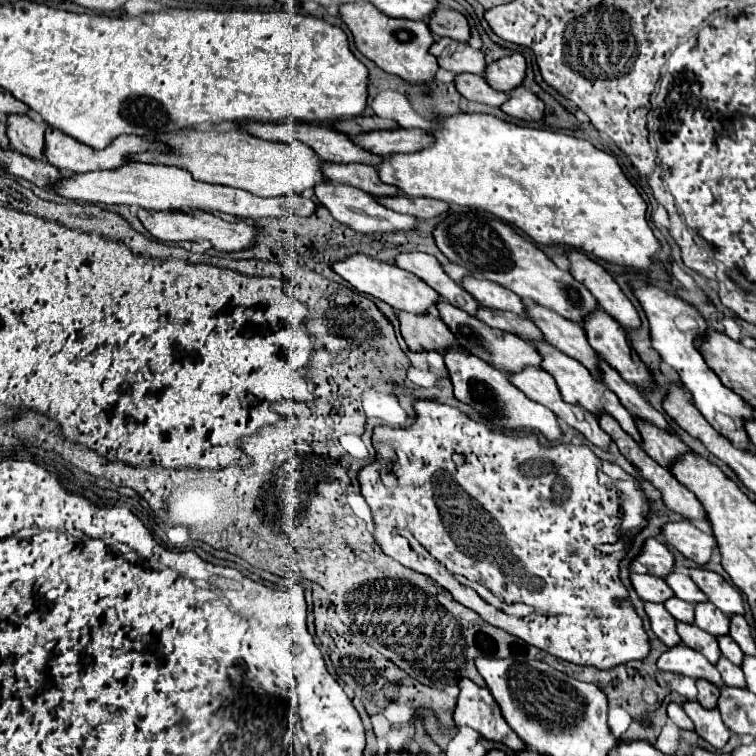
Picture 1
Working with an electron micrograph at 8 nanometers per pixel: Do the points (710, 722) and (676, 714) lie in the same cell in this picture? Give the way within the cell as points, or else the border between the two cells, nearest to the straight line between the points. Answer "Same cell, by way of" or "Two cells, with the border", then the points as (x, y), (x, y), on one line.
Two cells, with the border (681, 702), (684, 712), (686, 712), (686, 714), (690, 717), (690, 720), (692, 720), (692, 722), (694, 723), (695, 730)

